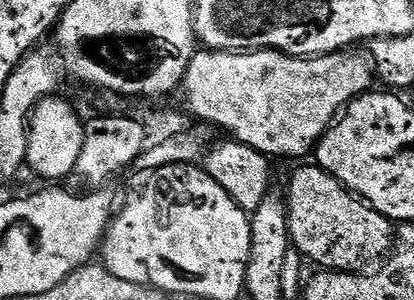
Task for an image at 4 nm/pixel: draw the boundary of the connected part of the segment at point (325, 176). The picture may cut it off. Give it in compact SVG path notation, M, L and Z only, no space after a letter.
M301 166L290 176L287 205L292 249L298 250L308 261L310 258L322 271L361 272L380 263L392 251L394 223L352 194L322 166Z

